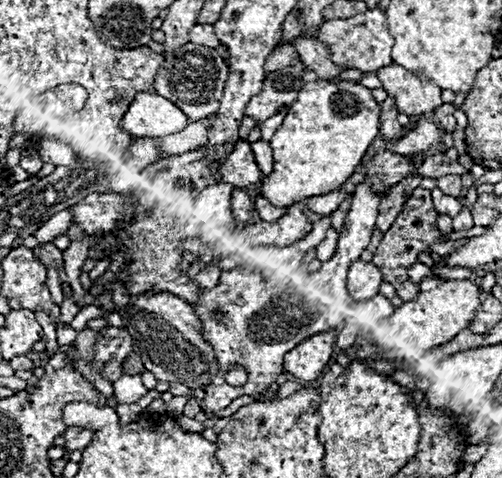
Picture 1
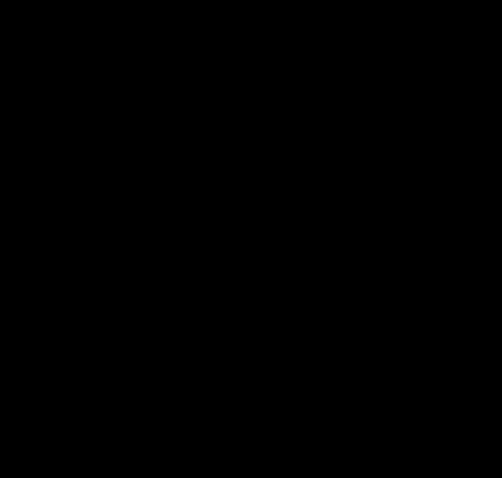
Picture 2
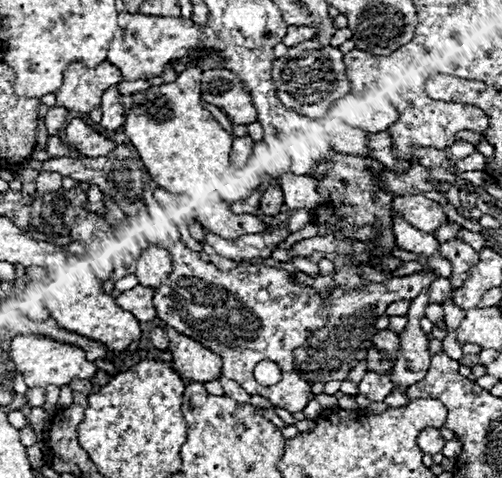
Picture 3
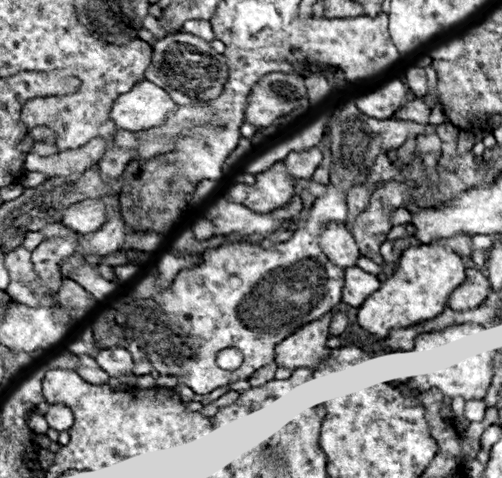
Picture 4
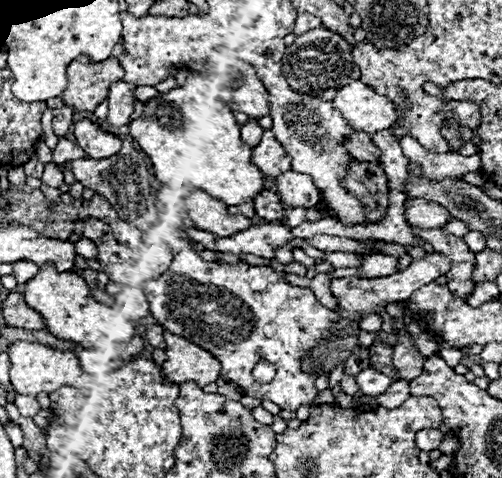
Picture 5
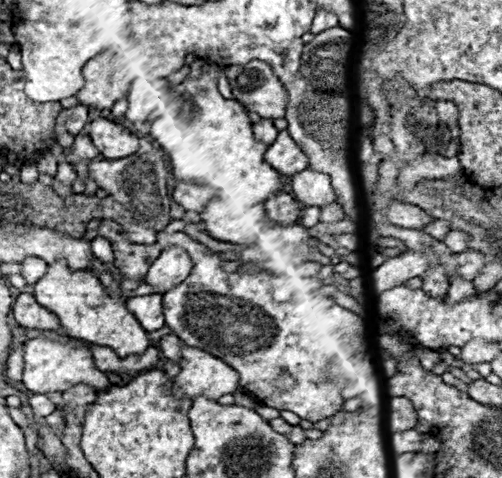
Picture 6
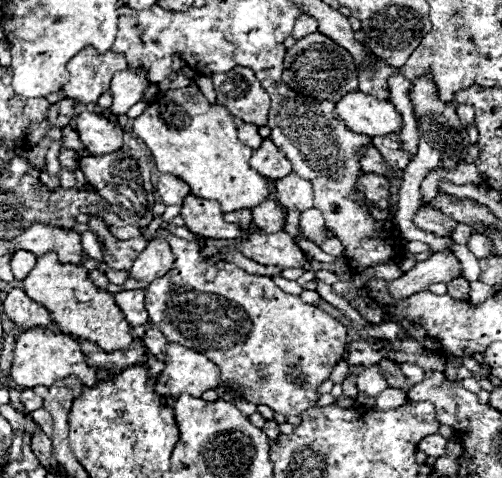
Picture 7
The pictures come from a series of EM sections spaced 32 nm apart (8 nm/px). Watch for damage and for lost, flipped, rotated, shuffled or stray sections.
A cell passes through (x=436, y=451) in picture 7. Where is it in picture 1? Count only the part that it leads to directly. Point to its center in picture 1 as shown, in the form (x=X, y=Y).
(x=76, y=438)

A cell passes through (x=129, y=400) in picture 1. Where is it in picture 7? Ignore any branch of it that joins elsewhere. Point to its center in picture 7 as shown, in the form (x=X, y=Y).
(x=371, y=383)

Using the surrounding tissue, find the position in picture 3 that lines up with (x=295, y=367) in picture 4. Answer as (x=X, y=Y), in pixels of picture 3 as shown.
(x=202, y=382)

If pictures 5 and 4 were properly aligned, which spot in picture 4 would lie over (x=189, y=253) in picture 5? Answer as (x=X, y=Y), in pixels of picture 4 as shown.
(x=299, y=234)

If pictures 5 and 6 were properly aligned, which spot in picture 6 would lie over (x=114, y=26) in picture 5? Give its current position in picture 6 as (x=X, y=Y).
(x=123, y=15)

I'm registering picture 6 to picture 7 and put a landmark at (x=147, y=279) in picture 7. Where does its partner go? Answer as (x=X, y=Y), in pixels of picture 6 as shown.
(x=164, y=284)

